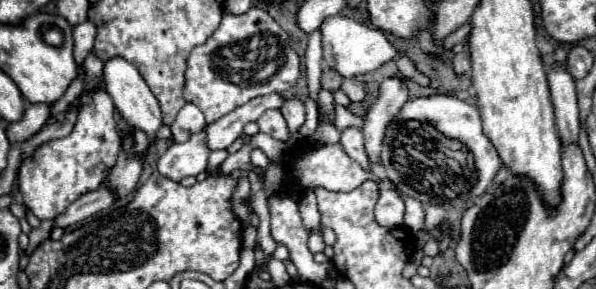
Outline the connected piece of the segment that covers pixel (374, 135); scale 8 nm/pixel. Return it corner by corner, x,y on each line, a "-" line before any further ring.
386,78
380,84
378,98
370,106
362,126
364,148
372,164
380,164
380,150
382,150
386,128
400,112
400,108
406,104
406,100
408,100
408,90
406,90
406,84
400,82
400,78

